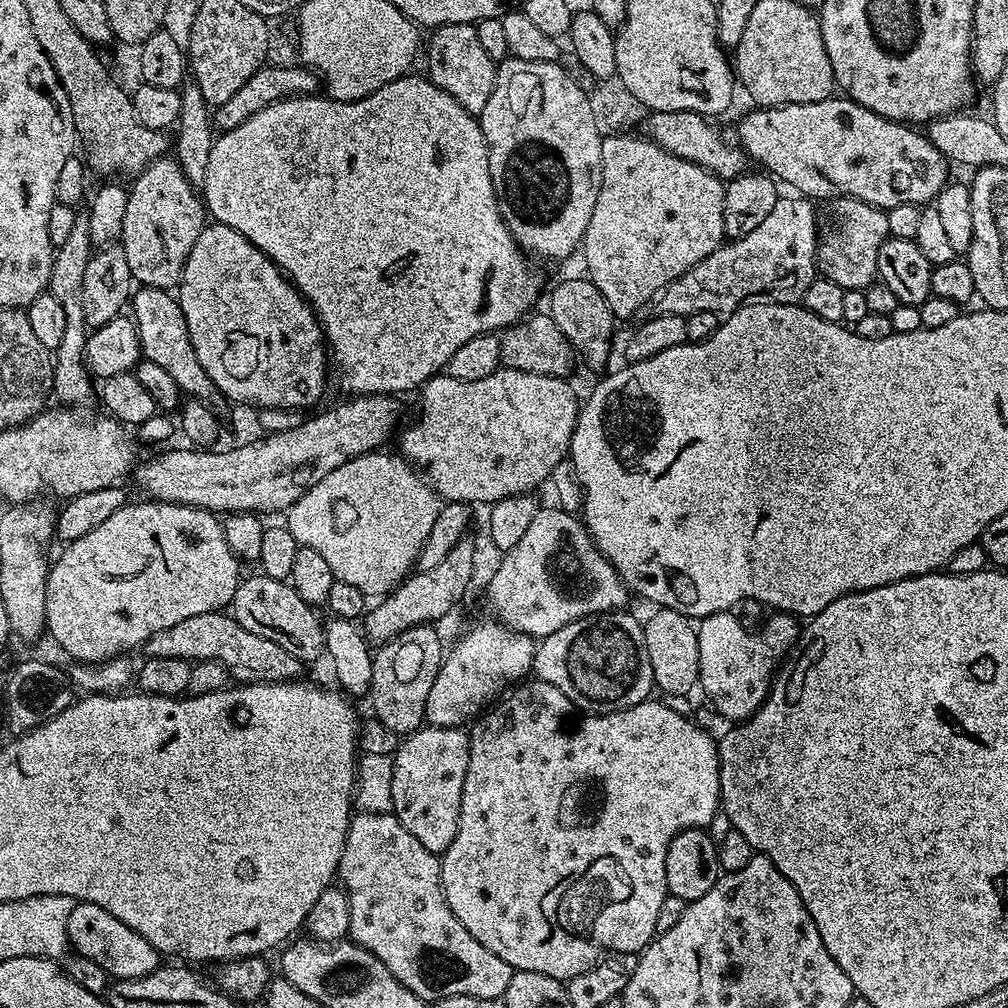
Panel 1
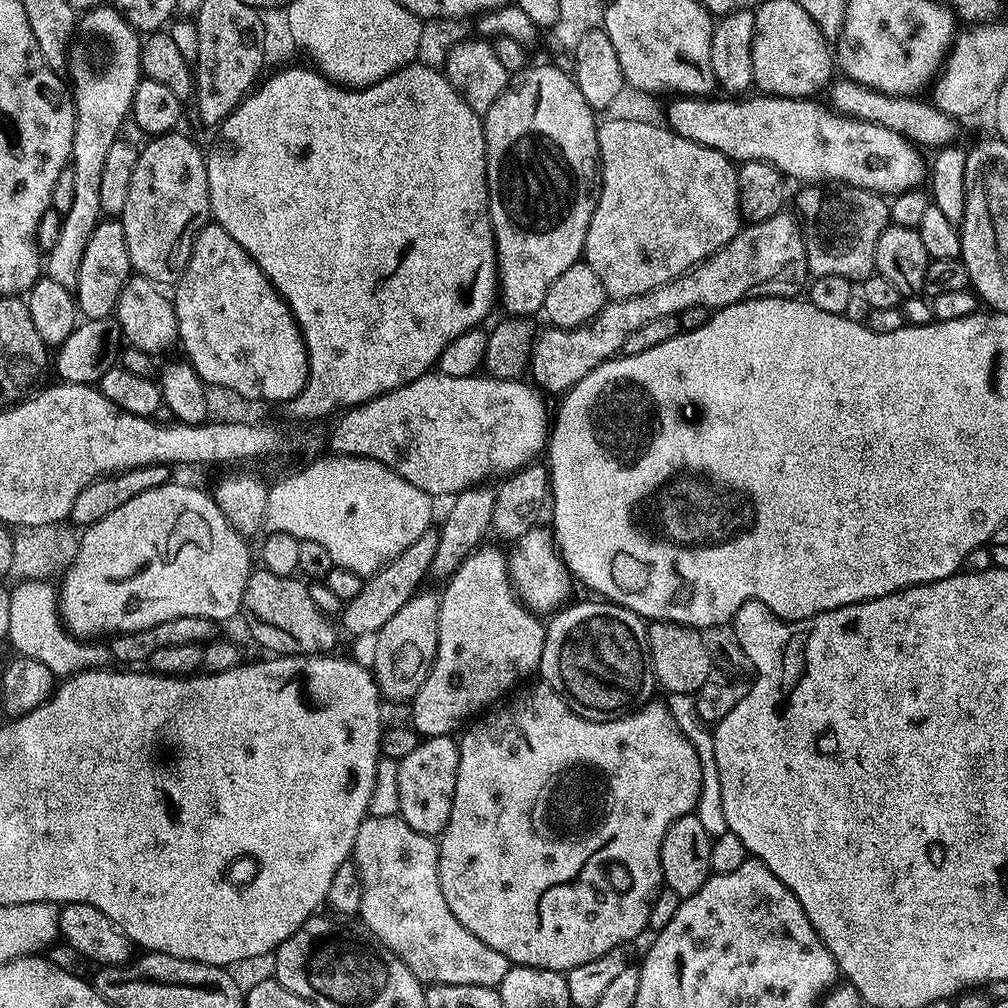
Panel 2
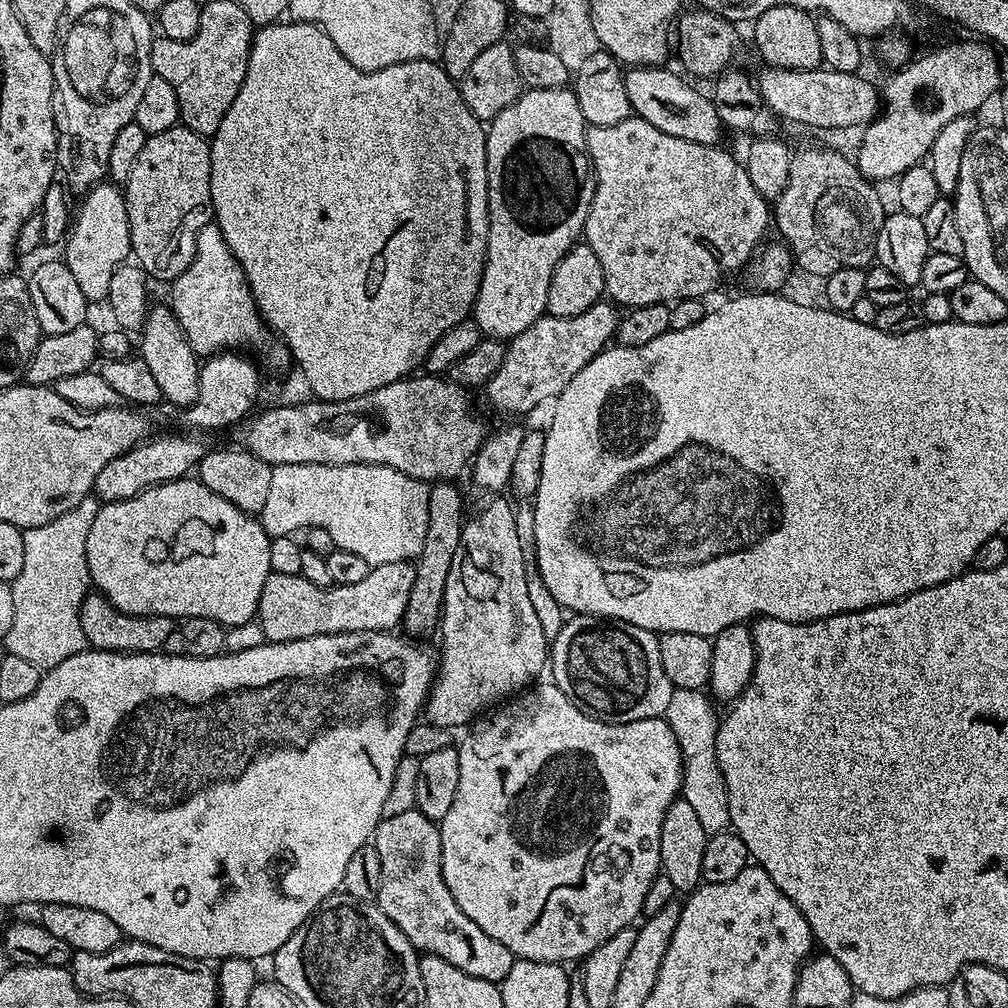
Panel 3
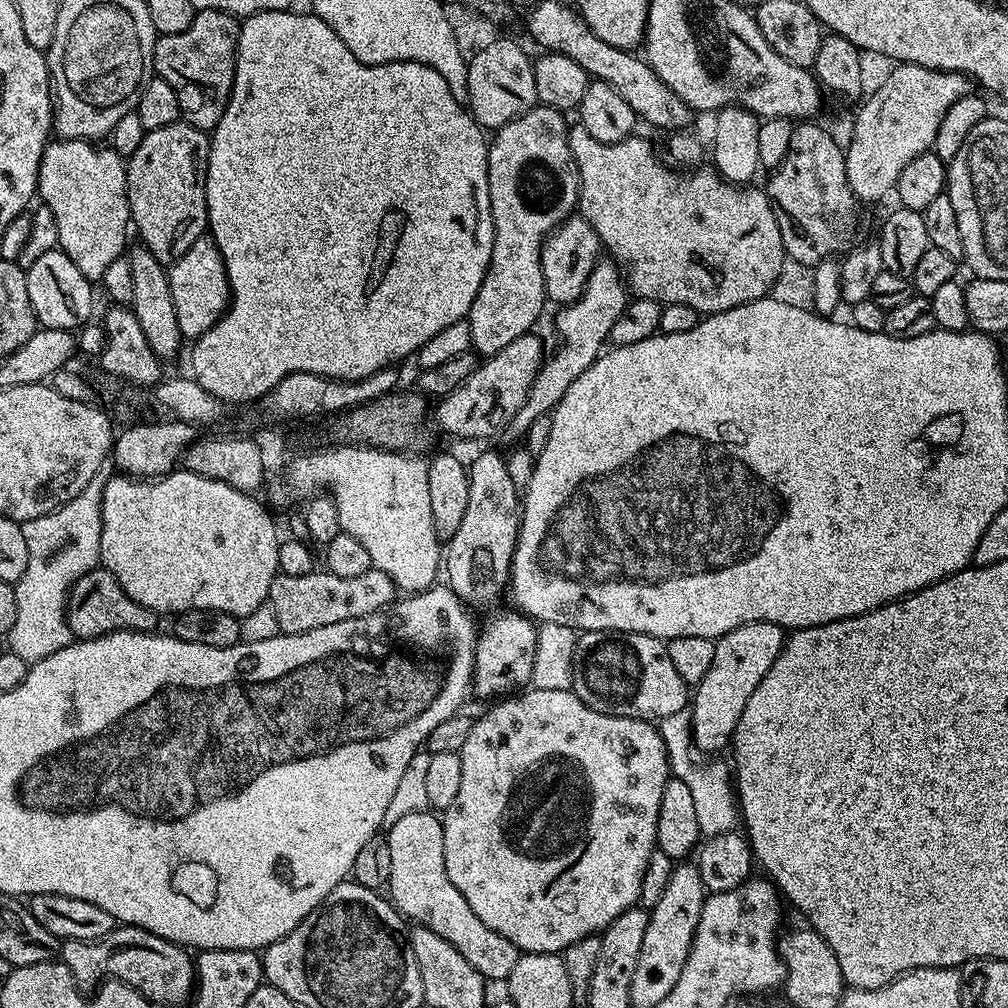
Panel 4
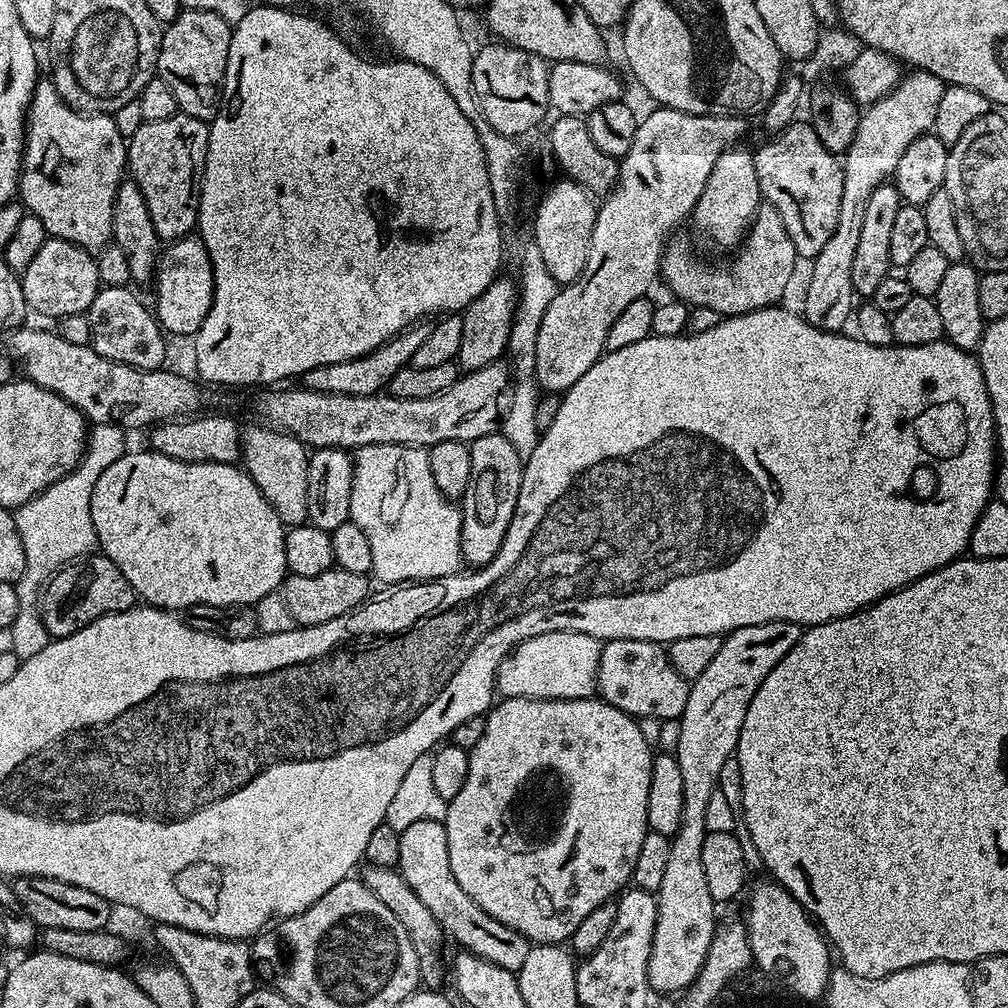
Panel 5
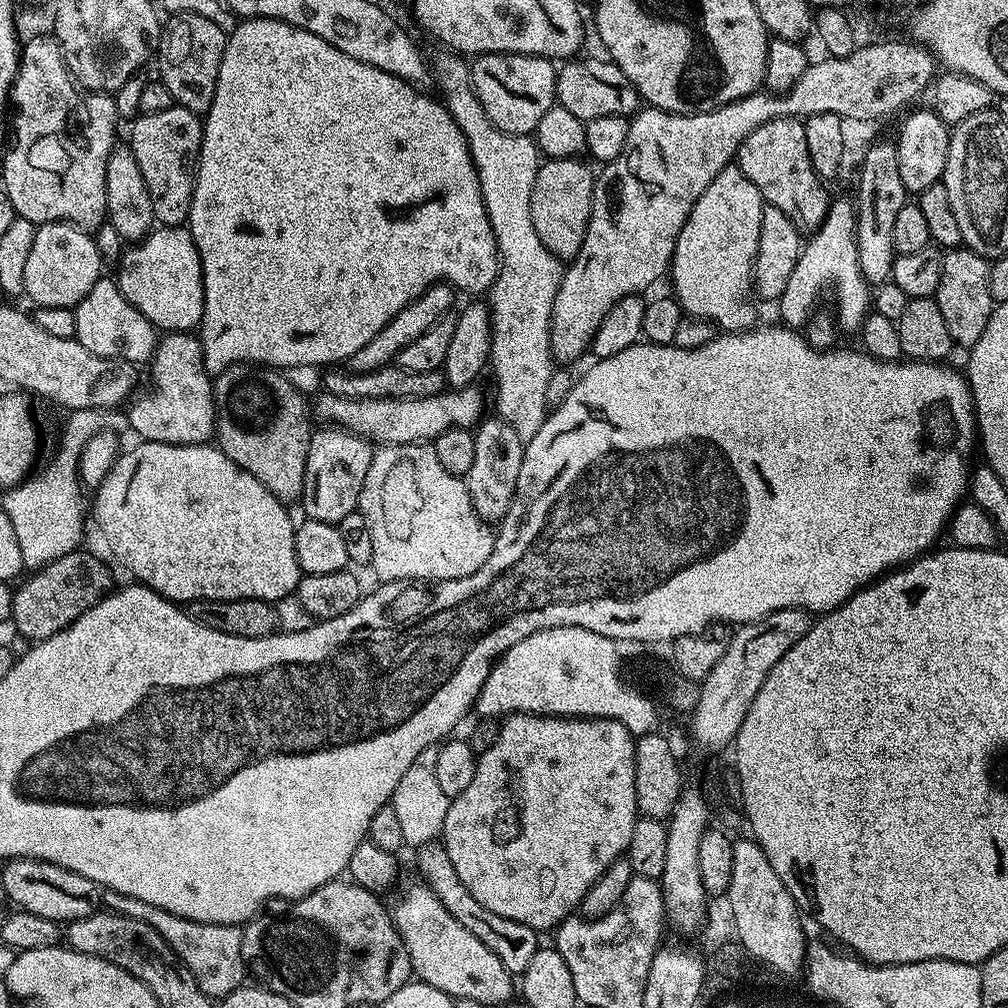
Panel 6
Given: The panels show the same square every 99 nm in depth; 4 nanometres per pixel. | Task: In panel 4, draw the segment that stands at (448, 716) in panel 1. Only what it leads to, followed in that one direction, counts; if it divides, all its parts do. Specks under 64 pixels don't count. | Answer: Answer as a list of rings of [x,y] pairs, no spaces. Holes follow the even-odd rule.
[[[484,452],[469,465],[468,505],[458,526],[458,530],[446,544],[447,587],[469,606],[488,604],[500,596],[500,591],[507,589],[512,575],[512,559],[516,549],[516,539],[520,533],[520,494],[510,479],[505,457],[496,452]],[[507,611],[494,613],[485,624],[483,621],[479,629],[472,671],[472,692],[475,695],[504,698],[523,689],[531,681],[536,653],[537,625],[522,612]]]

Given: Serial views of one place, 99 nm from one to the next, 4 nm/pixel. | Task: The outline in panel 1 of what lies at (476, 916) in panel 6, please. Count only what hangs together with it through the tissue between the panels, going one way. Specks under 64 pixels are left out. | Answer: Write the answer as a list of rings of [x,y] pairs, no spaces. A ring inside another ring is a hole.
[[[357,811],[353,815],[348,822],[348,833],[338,869],[338,880],[344,891],[347,892],[350,902],[348,936],[366,950],[370,950],[370,954],[377,956],[386,966],[386,970],[390,970],[390,974],[394,974],[394,978],[398,978],[398,982],[402,982],[402,986],[406,986],[406,990],[418,994],[418,998],[422,998],[426,1002],[435,1002],[458,994],[466,994],[474,998],[494,998],[495,1000],[503,997],[506,986],[510,986],[510,978],[514,969],[506,962],[502,962],[502,958],[498,958],[498,954],[490,954],[490,950],[486,950],[486,946],[482,946],[482,942],[478,942],[474,938],[474,934],[470,934],[470,930],[466,930],[466,926],[462,926],[462,922],[458,922],[458,918],[454,918],[442,890],[440,856],[426,850],[426,846],[422,846],[422,842],[418,842],[418,838],[414,838],[414,834],[410,834],[410,830],[406,830],[406,826],[402,826],[402,822],[398,822],[396,815],[387,812],[362,811]]]

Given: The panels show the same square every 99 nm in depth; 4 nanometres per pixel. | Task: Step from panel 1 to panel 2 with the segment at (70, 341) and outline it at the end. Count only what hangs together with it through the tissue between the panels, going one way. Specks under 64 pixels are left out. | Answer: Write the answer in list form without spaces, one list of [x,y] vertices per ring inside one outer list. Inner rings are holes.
[[[101,6],[87,9],[79,17],[76,25],[76,35],[73,36],[68,46],[68,59],[66,61],[67,79],[70,81],[70,99],[76,105],[76,129],[72,139],[72,159],[70,166],[74,170],[74,202],[68,212],[62,216],[62,234],[58,234],[58,242],[54,250],[46,254],[47,279],[58,282],[58,286],[75,289],[78,282],[78,270],[82,270],[82,254],[86,254],[86,242],[90,242],[90,234],[100,225],[102,213],[100,203],[102,197],[98,190],[102,183],[102,170],[106,163],[106,153],[110,146],[121,135],[120,127],[124,120],[129,119],[132,110],[132,99],[139,86],[142,73],[140,70],[140,45],[141,37],[135,28],[128,23],[117,8]]]

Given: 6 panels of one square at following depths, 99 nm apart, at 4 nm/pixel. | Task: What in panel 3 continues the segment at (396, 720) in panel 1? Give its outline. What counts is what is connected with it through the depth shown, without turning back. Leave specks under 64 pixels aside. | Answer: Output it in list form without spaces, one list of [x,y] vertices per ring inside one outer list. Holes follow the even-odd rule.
[[[439,481],[428,492],[426,542],[414,561],[414,587],[410,589],[410,602],[406,602],[402,621],[403,631],[412,638],[423,637],[420,635],[431,628],[433,631],[439,625],[444,610],[446,574],[450,574],[450,562],[454,562],[454,550],[458,550],[465,522],[464,502],[456,486],[449,481]]]

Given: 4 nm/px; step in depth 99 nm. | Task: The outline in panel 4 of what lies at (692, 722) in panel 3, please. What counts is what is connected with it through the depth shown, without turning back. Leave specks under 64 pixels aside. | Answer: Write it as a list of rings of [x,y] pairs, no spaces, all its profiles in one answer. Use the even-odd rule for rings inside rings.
[[[689,709],[678,711],[670,714],[658,722],[660,729],[660,737],[666,746],[669,773],[675,778],[686,784],[690,789],[690,795],[693,797],[693,805],[697,810],[697,821],[699,830],[703,837],[710,837],[714,834],[724,834],[733,832],[737,829],[740,822],[738,800],[735,795],[734,780],[732,777],[731,767],[722,762],[700,762],[696,760],[698,757],[695,745],[692,742],[692,713]]]

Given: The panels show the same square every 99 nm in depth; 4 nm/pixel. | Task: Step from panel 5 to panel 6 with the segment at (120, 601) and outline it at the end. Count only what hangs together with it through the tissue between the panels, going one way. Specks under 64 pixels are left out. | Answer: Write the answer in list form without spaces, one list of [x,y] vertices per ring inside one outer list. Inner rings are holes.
[[[77,550],[50,562],[45,568],[35,569],[32,576],[14,592],[14,610],[11,623],[28,642],[45,640],[70,626],[86,610],[113,591],[112,572],[96,556]]]

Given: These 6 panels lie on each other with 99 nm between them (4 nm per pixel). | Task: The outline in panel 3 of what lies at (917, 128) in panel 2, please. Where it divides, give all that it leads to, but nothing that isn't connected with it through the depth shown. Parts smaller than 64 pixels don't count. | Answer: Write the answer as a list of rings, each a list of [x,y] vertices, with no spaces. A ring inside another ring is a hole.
[[[821,66],[818,68],[811,68],[810,70],[790,70],[788,68],[769,68],[765,67],[763,69],[764,73],[761,76],[758,76],[758,87],[760,89],[760,99],[766,105],[767,111],[768,108],[776,116],[781,116],[784,120],[789,120],[792,124],[805,124],[808,128],[857,128],[857,130],[863,129],[865,126],[872,123],[877,116],[880,115],[882,111],[882,96],[878,91],[878,88],[875,88],[868,80],[863,80],[863,75],[854,73],[854,72],[838,72],[834,68],[829,68],[827,66]]]

